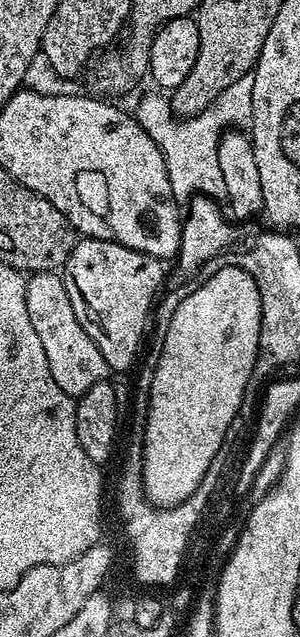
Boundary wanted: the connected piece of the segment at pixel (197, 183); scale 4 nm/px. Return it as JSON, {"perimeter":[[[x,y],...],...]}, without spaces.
{"perimeter":[[[252,74],[239,77],[235,85],[227,85],[219,97],[203,113],[181,117],[173,114],[168,98],[161,95],[145,95],[137,103],[135,118],[146,133],[159,145],[163,161],[167,165],[167,177],[171,181],[173,199],[179,205],[188,204],[194,195],[205,195],[214,201],[224,200],[227,184],[219,170],[219,141],[230,129],[245,129],[253,122],[251,105]]]}

